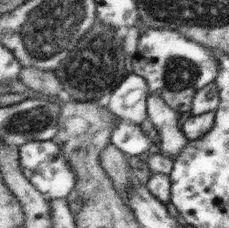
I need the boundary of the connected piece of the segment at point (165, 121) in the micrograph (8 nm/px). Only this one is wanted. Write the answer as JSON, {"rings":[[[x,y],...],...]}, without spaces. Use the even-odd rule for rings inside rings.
{"rings":[[[150,94],[146,99],[147,117],[158,131],[158,145],[161,149],[161,154],[176,158],[181,150],[189,143],[183,132],[177,124],[180,119],[180,114],[170,108],[161,99],[159,94]]]}

